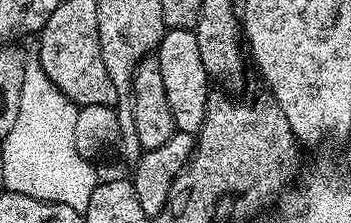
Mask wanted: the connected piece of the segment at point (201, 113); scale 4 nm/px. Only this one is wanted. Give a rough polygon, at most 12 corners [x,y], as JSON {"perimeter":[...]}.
{"perimeter":[[168,29],[155,55],[177,130],[195,134],[211,77],[194,29]]}

